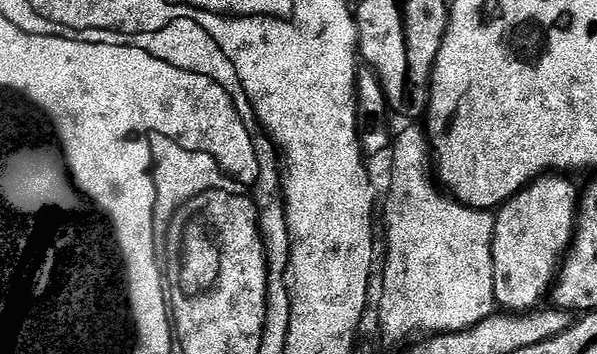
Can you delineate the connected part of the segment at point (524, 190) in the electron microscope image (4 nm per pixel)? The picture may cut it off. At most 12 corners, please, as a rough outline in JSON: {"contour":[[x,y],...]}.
{"contour":[[549,172],[495,211],[495,305],[541,305],[581,191]]}

